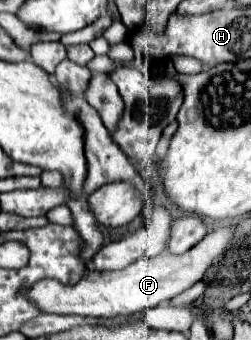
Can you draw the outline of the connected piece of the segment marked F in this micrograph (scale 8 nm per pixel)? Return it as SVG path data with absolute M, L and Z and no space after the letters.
M233 226L215 228L197 246L193 246L181 256L161 252L155 258L139 258L137 262L117 272L85 272L81 282L73 286L65 286L57 280L41 280L29 286L29 290L21 290L21 294L25 294L25 298L29 298L43 314L115 318L115 316L127 316L141 310L149 310L149 308L167 304L173 296L185 292L195 282L199 282L205 270L213 264L213 260L227 250L233 230L235 230Z

